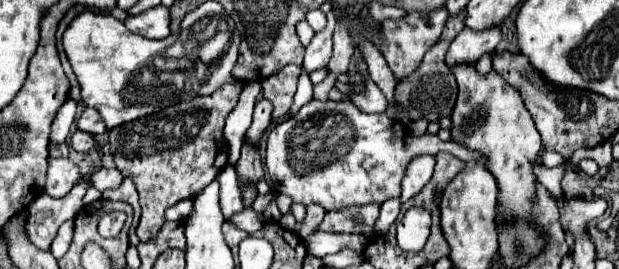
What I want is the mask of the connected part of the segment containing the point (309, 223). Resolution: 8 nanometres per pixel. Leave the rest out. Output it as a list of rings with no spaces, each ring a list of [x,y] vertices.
[[[309,204],[309,206],[307,206],[307,214],[305,214],[303,222],[299,222],[299,224],[295,226],[295,232],[297,232],[301,238],[307,238],[307,236],[315,234],[317,226],[323,222],[323,216],[325,216],[325,210],[323,210],[321,206]]]

